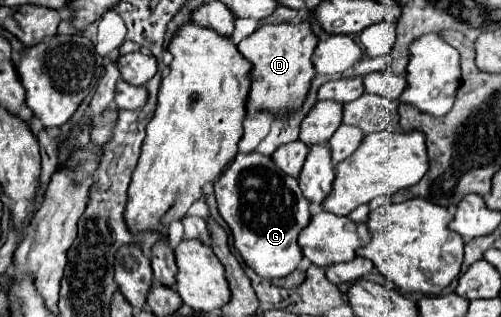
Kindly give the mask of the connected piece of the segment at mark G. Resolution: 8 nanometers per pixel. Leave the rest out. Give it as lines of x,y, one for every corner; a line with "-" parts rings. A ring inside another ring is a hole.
257,151
237,153
215,183
215,195
219,213
231,229
235,249
257,275
263,279
277,279
299,267
303,253
297,237
309,225
311,213
297,179
279,171
271,157

